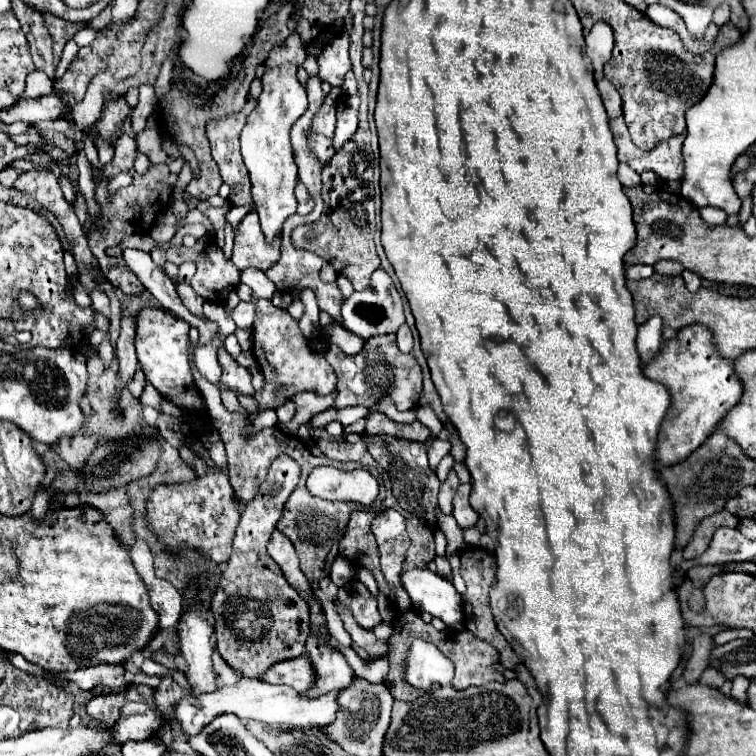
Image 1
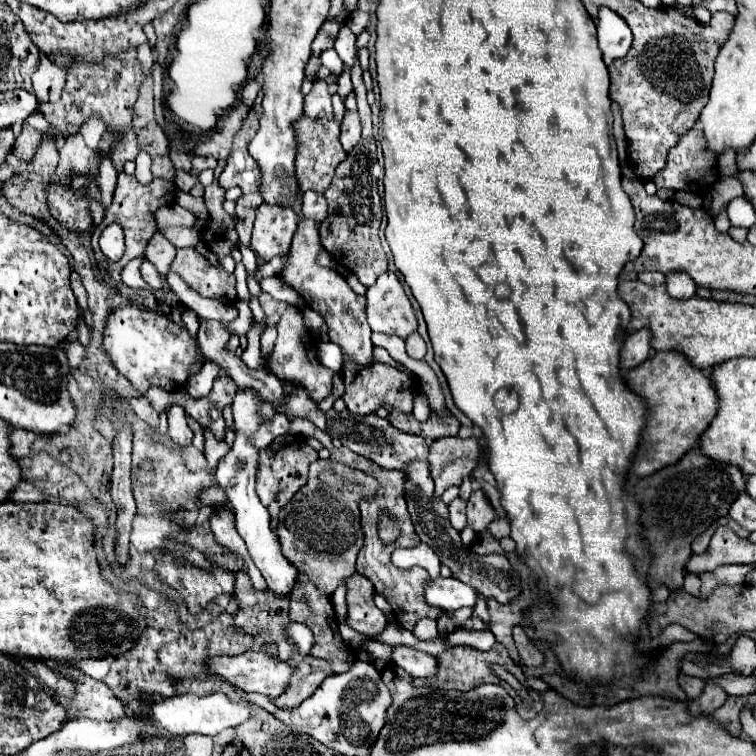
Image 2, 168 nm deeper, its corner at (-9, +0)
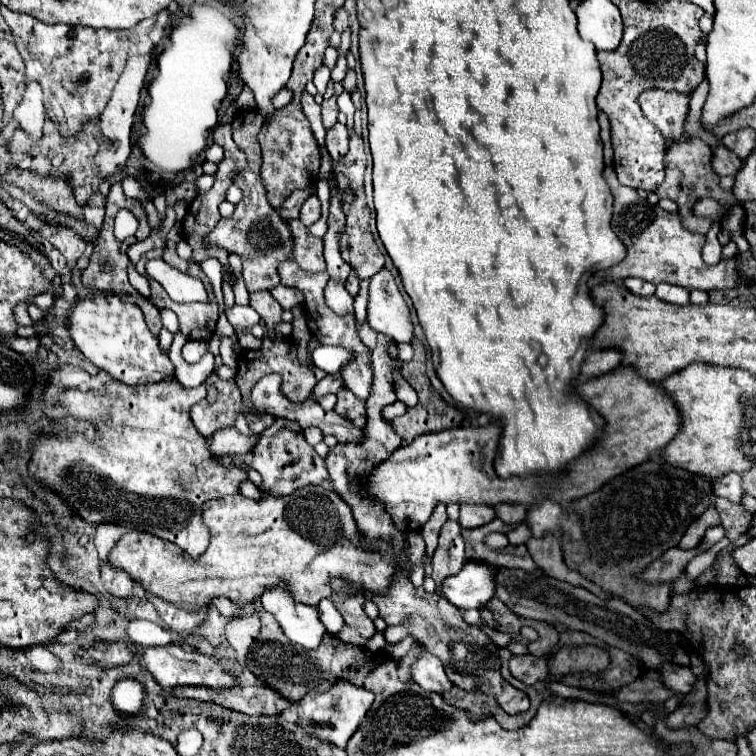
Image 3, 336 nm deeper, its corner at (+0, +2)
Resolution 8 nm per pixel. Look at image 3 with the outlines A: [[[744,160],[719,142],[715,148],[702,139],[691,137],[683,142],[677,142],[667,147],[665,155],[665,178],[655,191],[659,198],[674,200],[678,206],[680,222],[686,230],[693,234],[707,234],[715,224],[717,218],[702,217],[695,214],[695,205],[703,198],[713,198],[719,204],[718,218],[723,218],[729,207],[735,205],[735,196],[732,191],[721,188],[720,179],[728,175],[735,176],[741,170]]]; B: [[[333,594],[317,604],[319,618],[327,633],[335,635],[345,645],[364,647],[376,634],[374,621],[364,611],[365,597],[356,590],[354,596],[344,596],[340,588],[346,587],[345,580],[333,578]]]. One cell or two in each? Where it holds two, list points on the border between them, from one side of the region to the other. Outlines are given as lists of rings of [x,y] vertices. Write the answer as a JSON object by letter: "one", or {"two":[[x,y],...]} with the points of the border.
{"A":{"two":[[712,149],[710,166],[720,177]]},"B":{"two":[[330,599],[343,620],[343,625],[335,635]]}}

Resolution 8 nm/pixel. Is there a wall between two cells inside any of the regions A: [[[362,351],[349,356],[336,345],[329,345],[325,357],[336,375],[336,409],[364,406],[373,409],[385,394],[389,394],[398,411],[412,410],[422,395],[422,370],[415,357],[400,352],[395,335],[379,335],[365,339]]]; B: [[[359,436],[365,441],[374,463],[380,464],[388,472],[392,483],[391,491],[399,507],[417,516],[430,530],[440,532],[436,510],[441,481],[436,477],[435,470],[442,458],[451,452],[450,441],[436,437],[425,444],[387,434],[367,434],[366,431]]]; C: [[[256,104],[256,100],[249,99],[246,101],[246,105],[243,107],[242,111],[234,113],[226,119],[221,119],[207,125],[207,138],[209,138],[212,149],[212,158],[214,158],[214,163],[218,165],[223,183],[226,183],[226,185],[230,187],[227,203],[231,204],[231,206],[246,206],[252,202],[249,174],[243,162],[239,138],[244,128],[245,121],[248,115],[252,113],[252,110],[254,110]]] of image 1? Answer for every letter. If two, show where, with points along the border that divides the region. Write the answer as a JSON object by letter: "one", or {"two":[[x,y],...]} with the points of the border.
{"A":"one","B":{"two":[[427,444],[426,456],[428,465],[434,471]]},"C":"one"}

